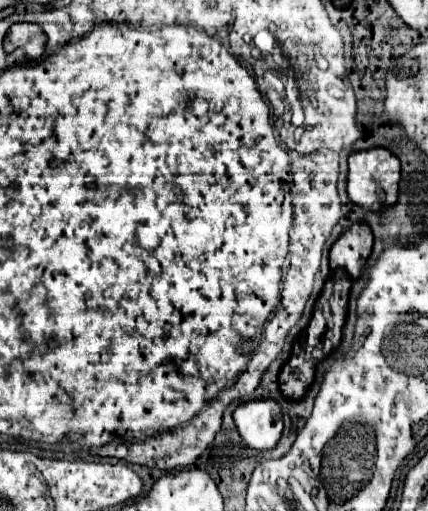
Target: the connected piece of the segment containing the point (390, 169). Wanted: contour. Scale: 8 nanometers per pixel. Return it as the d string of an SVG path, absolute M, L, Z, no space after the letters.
M370 149L352 153L348 157L348 197L354 205L366 211L380 211L392 207L398 201L398 181L400 181L400 161L386 149Z

